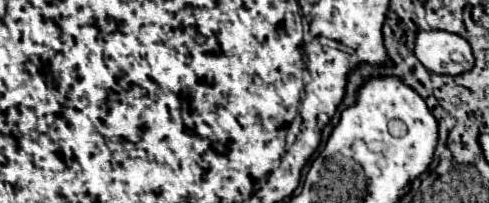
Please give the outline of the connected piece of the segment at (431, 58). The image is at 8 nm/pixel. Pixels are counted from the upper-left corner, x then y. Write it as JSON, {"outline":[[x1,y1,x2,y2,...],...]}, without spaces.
{"outline":[[418,30,414,56,436,74,462,74,472,68,472,48,458,36,444,30]]}

